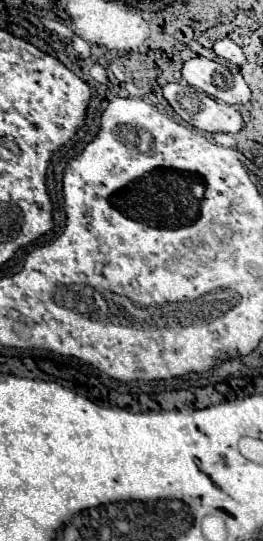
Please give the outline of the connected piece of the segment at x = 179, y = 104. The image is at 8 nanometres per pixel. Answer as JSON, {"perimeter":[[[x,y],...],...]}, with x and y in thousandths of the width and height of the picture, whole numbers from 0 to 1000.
{"perimeter":[[[631,155],[616,166],[662,207],[753,240],[897,248],[920,237],[920,214],[882,192],[806,185],[715,155]]]}

